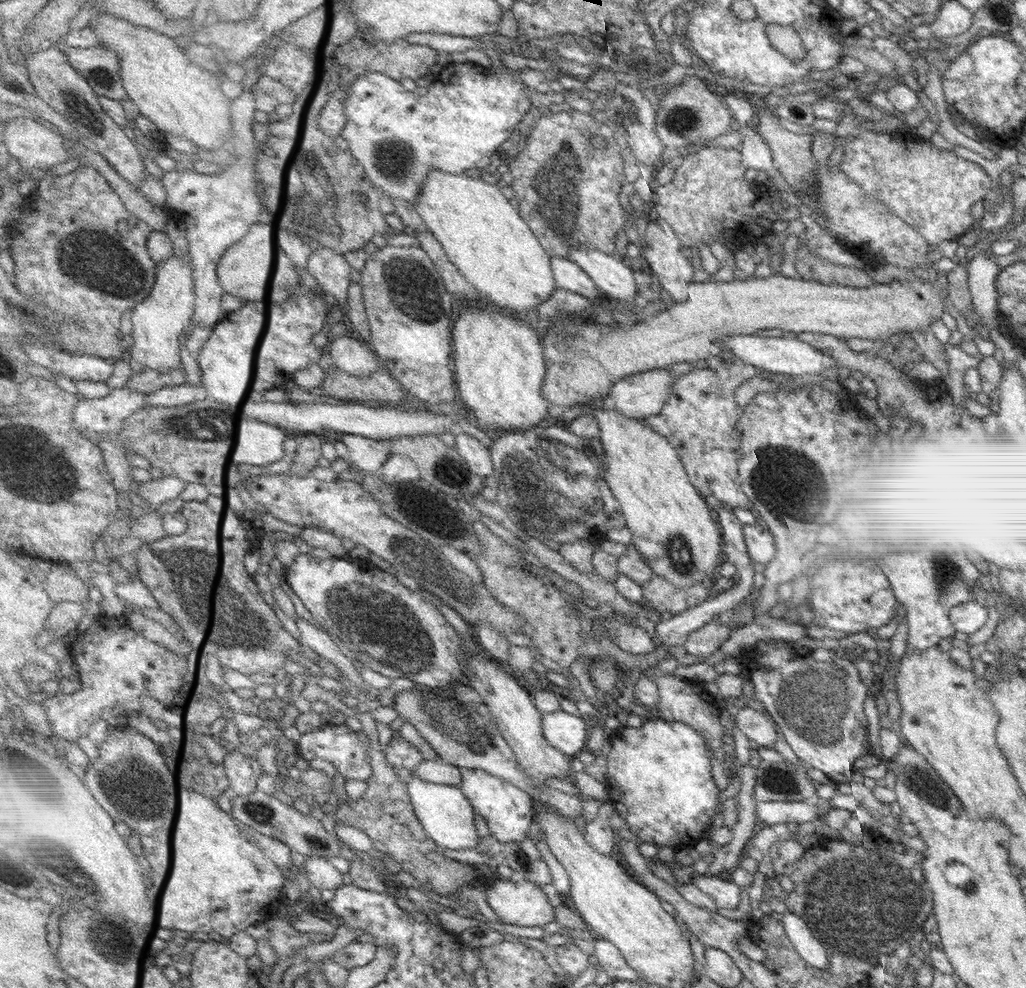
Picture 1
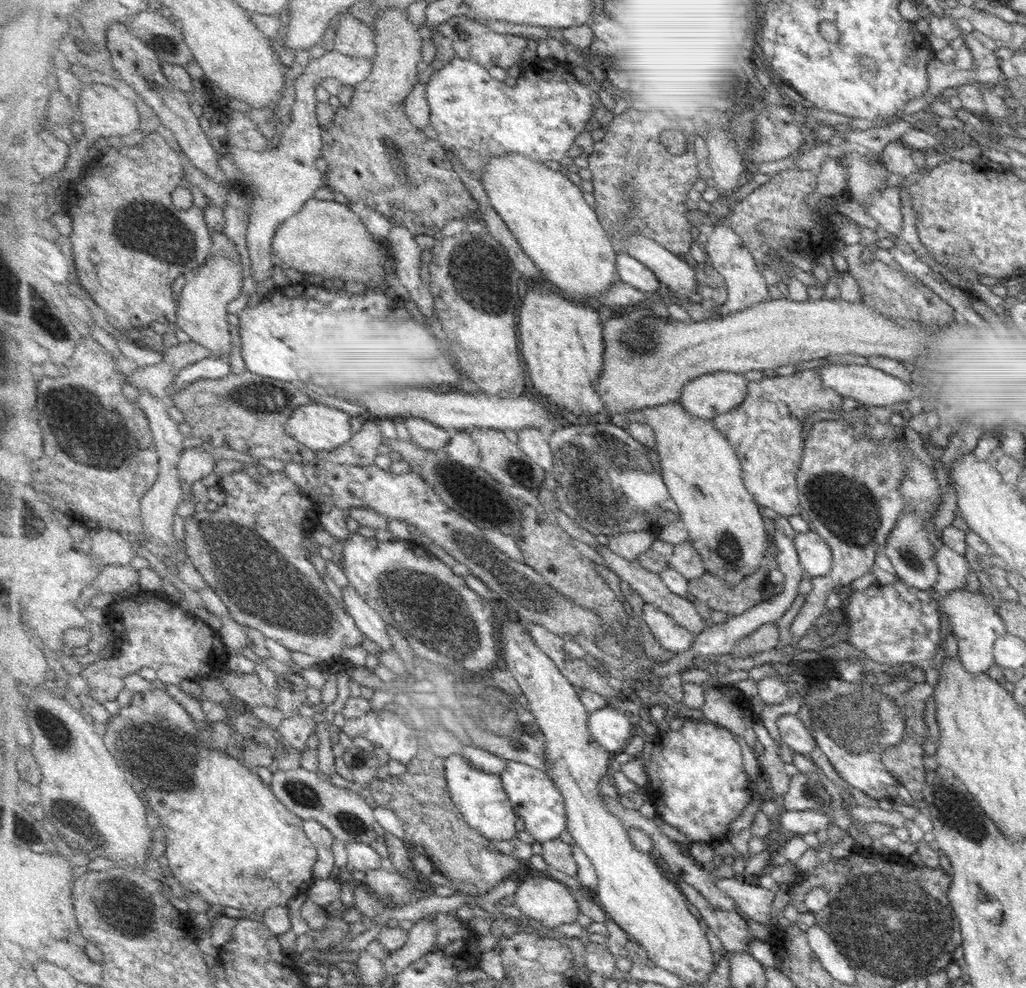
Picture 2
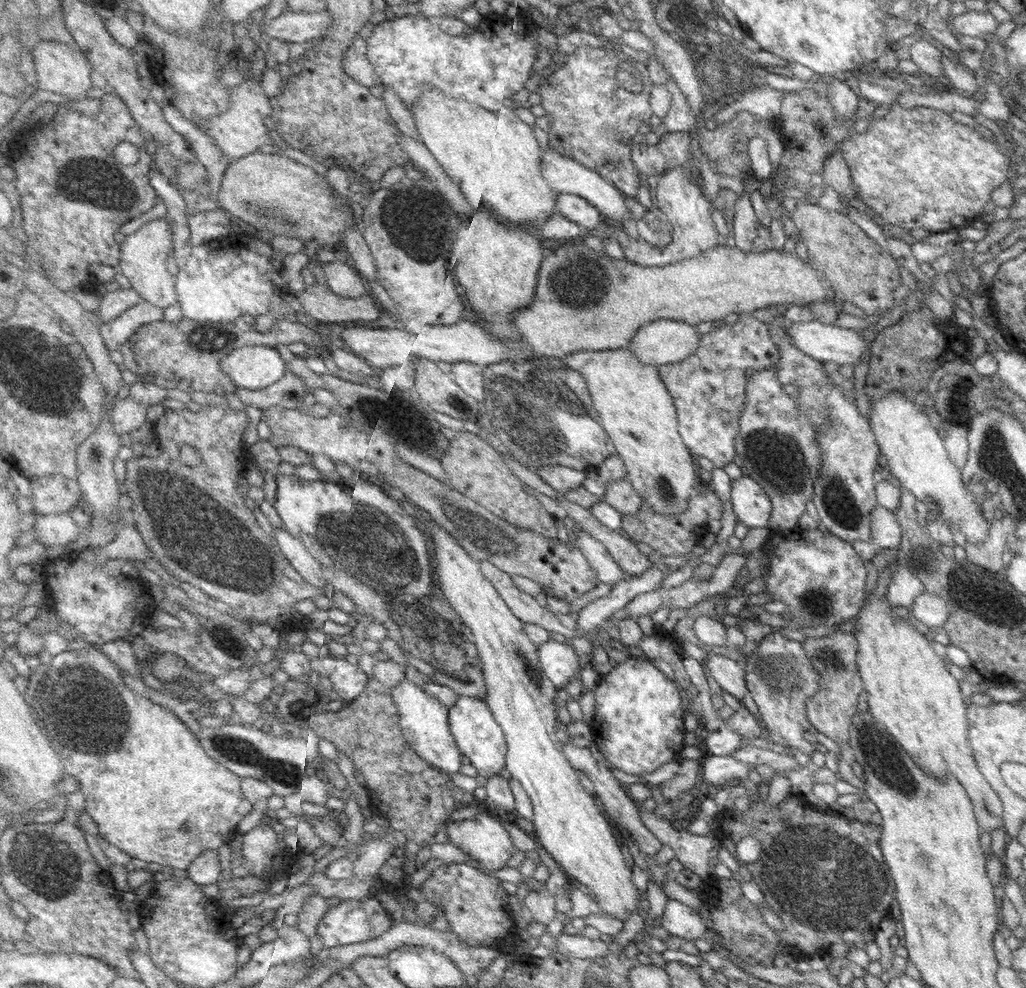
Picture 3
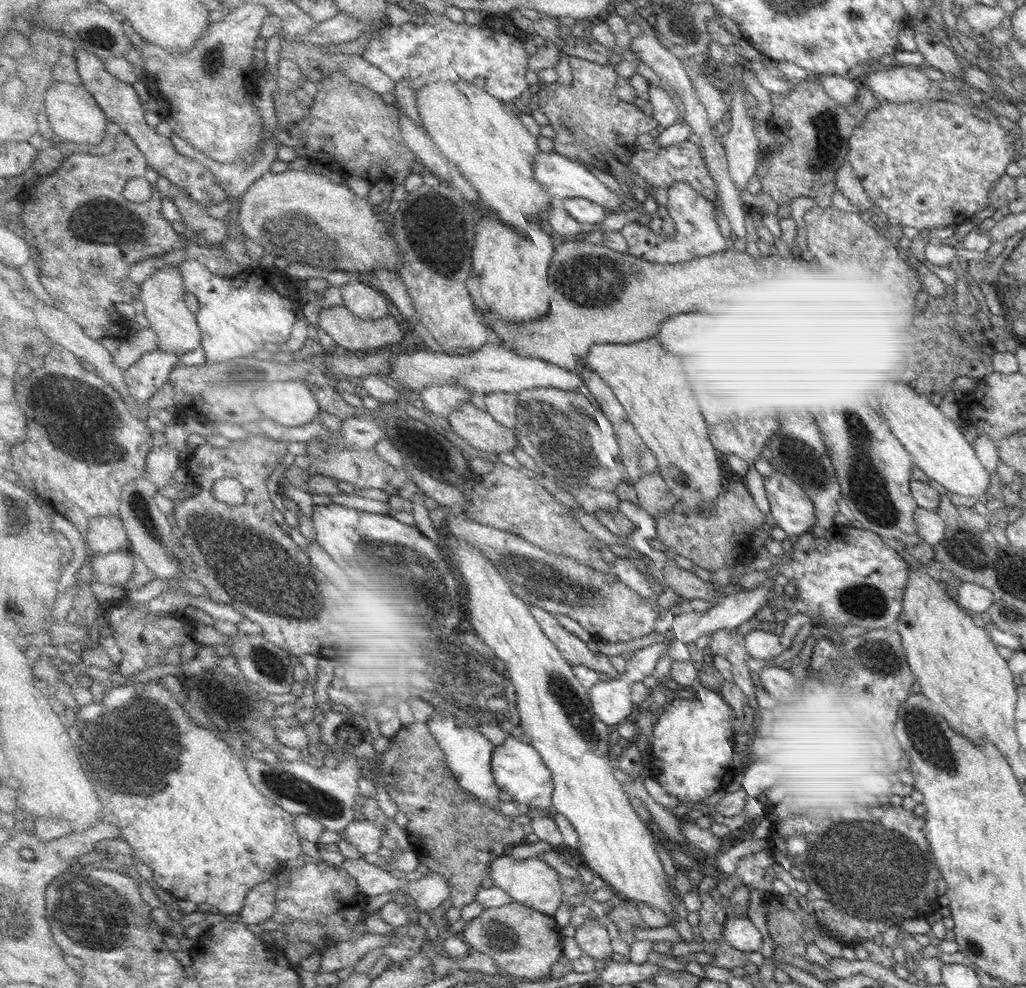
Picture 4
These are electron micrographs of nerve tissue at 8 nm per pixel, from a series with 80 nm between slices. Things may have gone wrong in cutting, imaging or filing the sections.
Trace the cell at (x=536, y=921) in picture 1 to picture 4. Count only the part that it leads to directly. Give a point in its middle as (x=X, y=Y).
(x=531, y=881)

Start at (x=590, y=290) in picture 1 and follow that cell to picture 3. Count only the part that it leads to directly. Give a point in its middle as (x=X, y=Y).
(x=579, y=210)

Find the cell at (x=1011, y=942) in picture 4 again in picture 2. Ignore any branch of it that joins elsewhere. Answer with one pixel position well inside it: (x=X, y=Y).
(x=1010, y=952)

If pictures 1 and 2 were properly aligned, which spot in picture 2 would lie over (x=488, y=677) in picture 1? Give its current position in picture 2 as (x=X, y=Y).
(x=536, y=671)

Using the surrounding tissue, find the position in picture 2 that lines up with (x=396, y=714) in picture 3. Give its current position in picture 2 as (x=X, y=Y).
(x=446, y=779)

